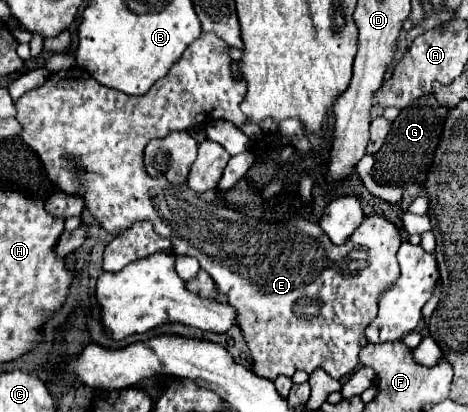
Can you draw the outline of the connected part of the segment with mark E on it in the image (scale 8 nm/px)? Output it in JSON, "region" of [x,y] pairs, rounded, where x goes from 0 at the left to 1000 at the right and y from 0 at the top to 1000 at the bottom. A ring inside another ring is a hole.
{"region":[[[432,80],[393,124],[393,138],[368,158],[359,187],[333,197],[303,235],[248,226],[244,216],[218,211],[179,177],[179,167],[150,163],[111,177],[94,206],[47,231],[34,245],[34,289],[47,303],[51,347],[81,371],[107,439],[137,468],[175,473],[184,507],[231,566],[261,566],[282,541],[312,532],[342,575],[368,585],[376,619],[410,619],[427,633],[427,648],[457,677],[466,706],[487,716],[487,735],[504,745],[509,784],[534,837],[543,905],[551,905],[551,915],[590,925],[594,910],[624,915],[632,900],[667,905],[671,896],[692,896],[705,915],[731,920],[765,886],[778,799],[803,769],[808,716],[855,667],[846,609],[859,585],[850,556],[821,527],[795,522],[774,536],[744,590],[722,600],[679,541],[658,532],[564,541],[560,532],[491,512],[491,502],[440,493],[415,464],[389,449],[359,449],[359,439],[316,430],[308,415],[303,367],[329,333],[393,318],[415,299],[444,294],[453,274],[457,289],[483,289],[509,308],[534,299],[513,265],[521,216],[521,197],[500,187],[487,109],[470,100],[462,80]]]}

